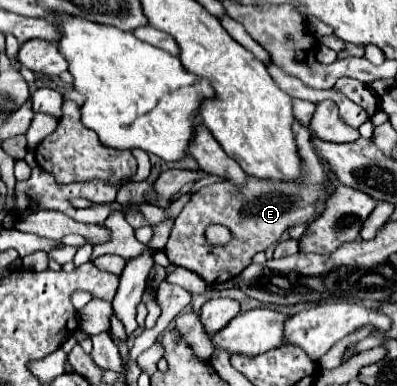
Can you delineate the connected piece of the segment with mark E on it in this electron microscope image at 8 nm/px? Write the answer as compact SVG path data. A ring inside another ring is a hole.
M309 136L297 140L297 152L301 156L301 178L297 182L259 180L255 176L247 176L247 184L243 186L219 182L197 190L173 222L173 230L165 246L167 258L175 266L197 272L207 284L227 282L251 264L253 254L275 244L287 228L305 224L313 218L317 202L327 202L337 192L337 186L333 184L335 180L325 174L317 154L313 154ZM209 224L223 224L231 228L235 238L227 246L209 246L205 240L205 228Z

